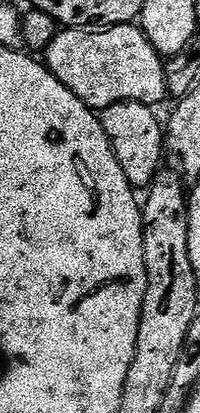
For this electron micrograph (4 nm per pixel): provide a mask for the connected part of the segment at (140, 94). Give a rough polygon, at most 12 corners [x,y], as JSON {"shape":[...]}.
{"shape":[[136,23],[57,30],[42,59],[97,113],[169,98]]}

